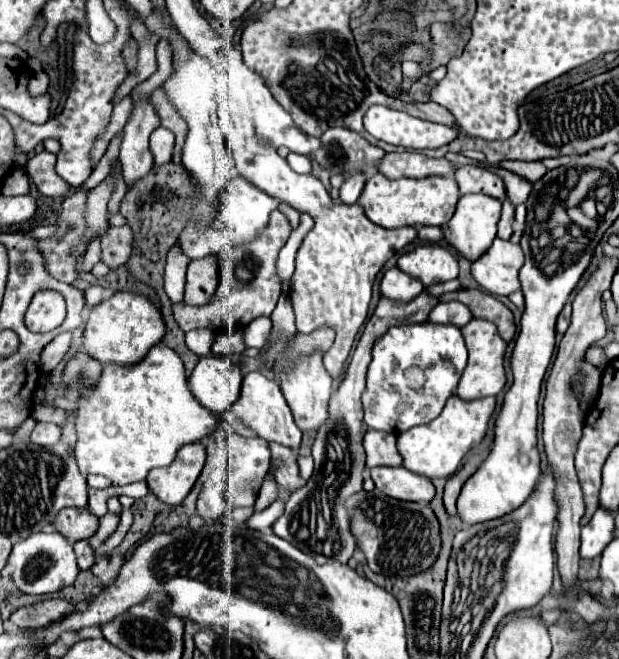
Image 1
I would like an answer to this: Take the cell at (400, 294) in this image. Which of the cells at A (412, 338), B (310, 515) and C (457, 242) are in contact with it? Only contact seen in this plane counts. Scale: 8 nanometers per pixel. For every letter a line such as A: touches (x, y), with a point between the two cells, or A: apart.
A: apart
B: touches (402, 302)
C: apart

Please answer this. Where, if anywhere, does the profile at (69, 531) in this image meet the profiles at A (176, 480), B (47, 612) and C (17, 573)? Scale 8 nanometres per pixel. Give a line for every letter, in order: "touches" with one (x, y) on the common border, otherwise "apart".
A: apart
B: apart
C: touches (62, 535)

